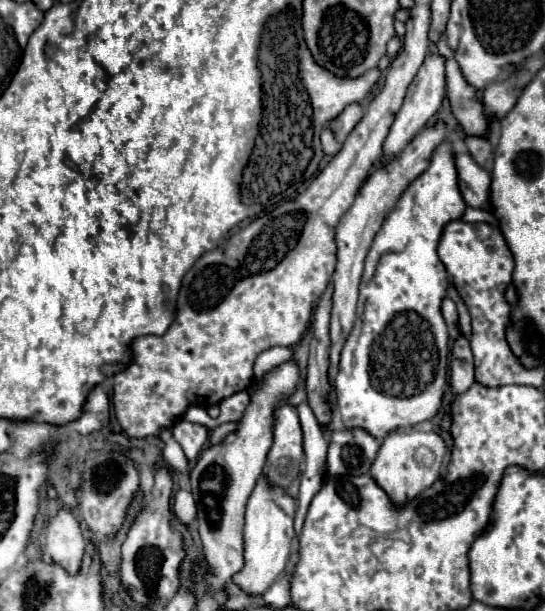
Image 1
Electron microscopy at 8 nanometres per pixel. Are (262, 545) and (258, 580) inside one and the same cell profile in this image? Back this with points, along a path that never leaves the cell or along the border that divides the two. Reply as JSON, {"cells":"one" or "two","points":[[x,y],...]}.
{"cells":"one","points":[[261,561]]}

